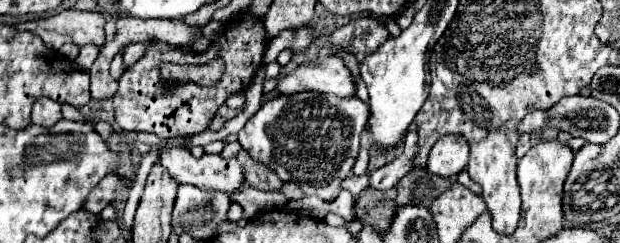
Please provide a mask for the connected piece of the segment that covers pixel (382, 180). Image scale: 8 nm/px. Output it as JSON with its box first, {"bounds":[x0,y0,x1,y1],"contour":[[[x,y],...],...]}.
{"bounds":[369,131,417,191],"contour":[[[411,131],[405,137],[405,151],[403,151],[403,155],[399,155],[393,163],[373,171],[369,175],[369,187],[381,189],[381,191],[391,189],[401,177],[405,177],[411,171],[411,159],[413,159],[415,149],[417,149],[417,133]]]}

